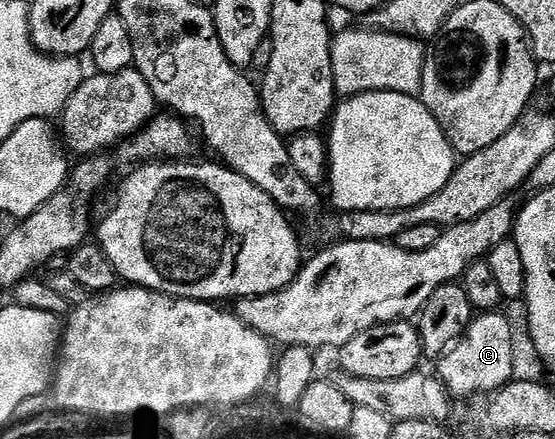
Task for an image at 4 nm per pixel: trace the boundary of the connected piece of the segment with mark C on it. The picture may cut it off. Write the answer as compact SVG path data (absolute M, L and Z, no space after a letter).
M497 311L478 314L462 333L460 341L436 360L435 374L454 400L490 395L514 378L513 327L508 317L501 314Z

